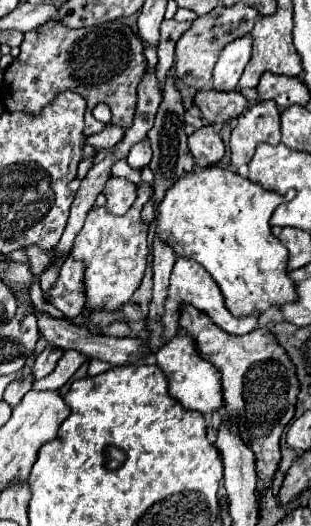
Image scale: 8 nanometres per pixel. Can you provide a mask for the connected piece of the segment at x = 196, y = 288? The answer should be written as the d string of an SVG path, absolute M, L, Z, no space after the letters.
M178 258L176 264L174 264L174 270L172 270L172 276L170 276L166 306L164 306L164 314L160 316L160 324L162 324L162 328L164 328L164 332L162 332L162 342L164 342L164 344L166 344L168 340L172 340L172 338L180 332L180 324L178 324L180 318L176 318L176 306L180 306L180 304L190 304L190 306L194 306L194 308L206 312L206 314L214 320L214 324L218 324L218 326L220 326L224 332L228 332L228 334L238 334L238 336L240 336L240 334L248 334L248 332L252 332L252 330L256 328L256 322L258 322L258 316L254 316L254 318L252 318L252 316L246 316L246 318L236 318L236 316L232 316L232 314L226 310L226 306L224 306L220 288L218 288L218 284L214 282L214 278L206 272L206 268L204 268L202 264L196 264L196 262L190 260L190 258Z

